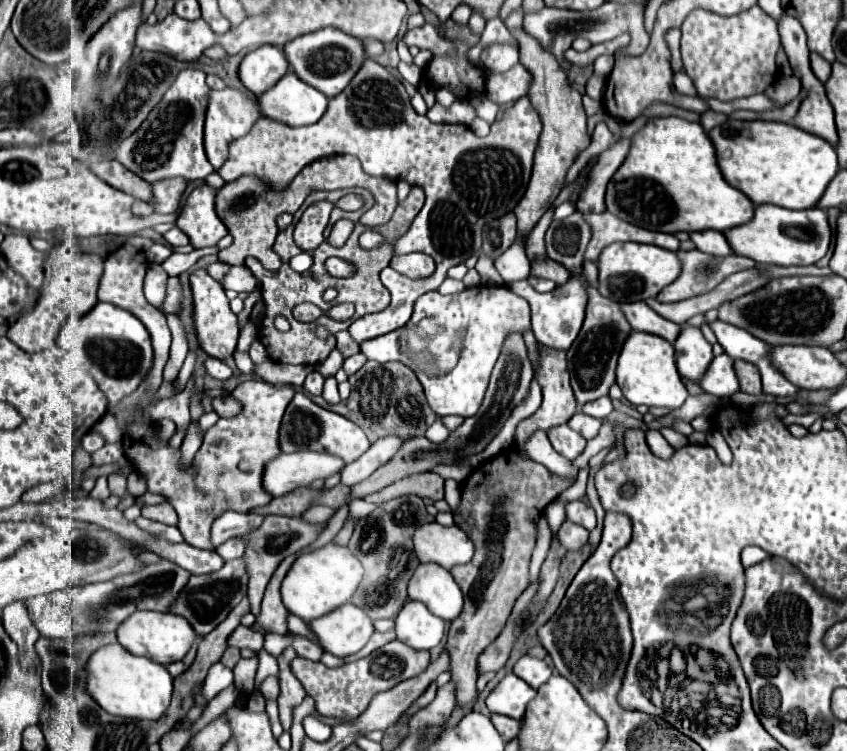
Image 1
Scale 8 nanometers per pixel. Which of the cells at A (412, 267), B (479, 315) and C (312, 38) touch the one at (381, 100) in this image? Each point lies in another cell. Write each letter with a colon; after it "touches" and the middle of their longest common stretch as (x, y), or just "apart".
A: touches (408, 276)
B: touches (405, 323)
C: touches (350, 80)

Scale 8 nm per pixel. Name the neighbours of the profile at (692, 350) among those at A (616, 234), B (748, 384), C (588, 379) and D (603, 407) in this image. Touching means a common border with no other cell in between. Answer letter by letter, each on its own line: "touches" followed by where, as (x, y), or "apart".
A: apart
B: apart
C: apart
D: apart

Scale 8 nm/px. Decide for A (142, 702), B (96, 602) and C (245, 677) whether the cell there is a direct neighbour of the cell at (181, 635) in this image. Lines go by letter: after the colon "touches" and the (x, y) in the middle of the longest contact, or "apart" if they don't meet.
A: touches (140, 655)
B: touches (125, 620)
C: apart

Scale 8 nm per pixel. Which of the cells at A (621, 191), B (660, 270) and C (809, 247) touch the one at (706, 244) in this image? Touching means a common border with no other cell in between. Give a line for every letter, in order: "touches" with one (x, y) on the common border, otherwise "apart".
A: touches (706, 230)
B: apart
C: touches (729, 243)

